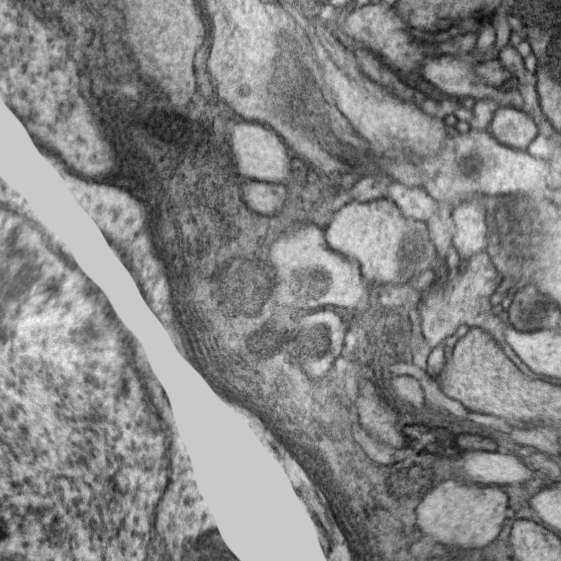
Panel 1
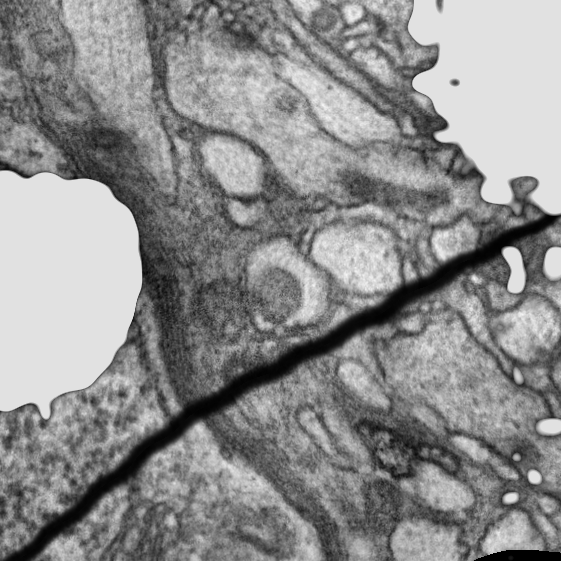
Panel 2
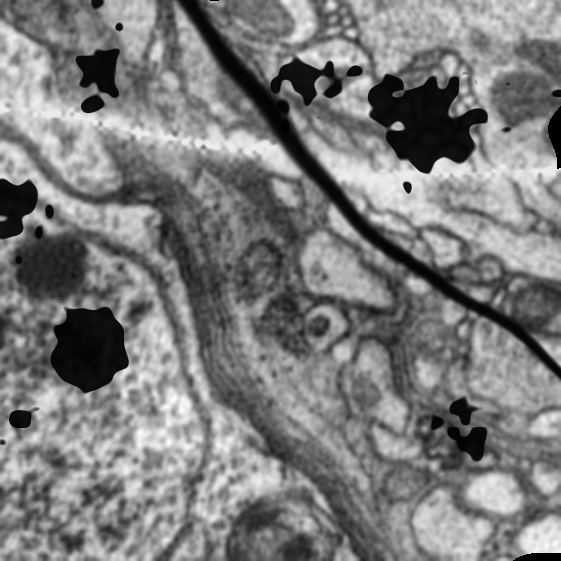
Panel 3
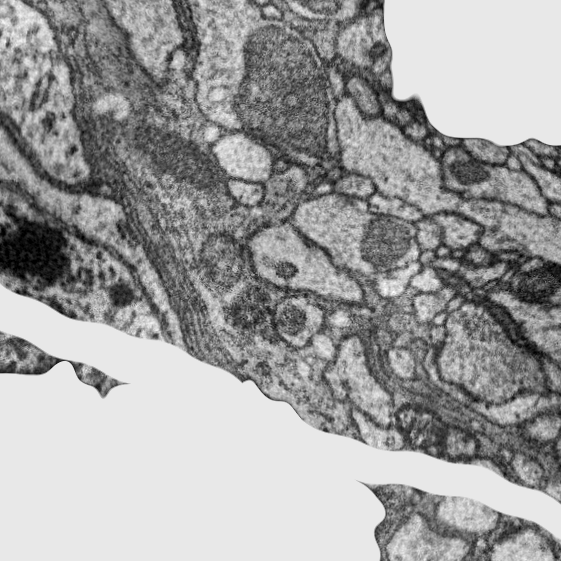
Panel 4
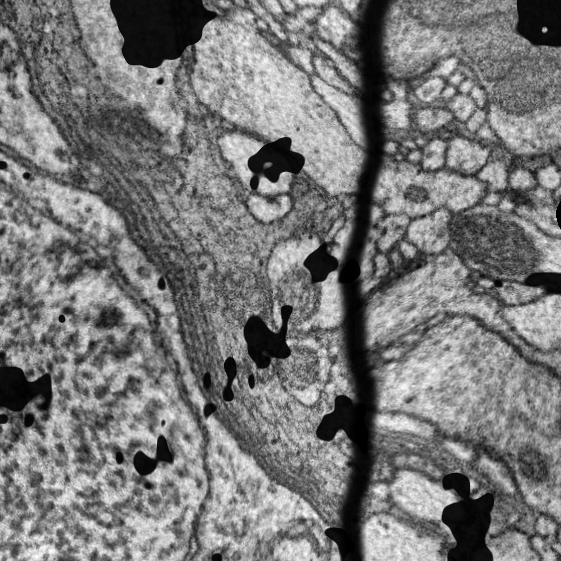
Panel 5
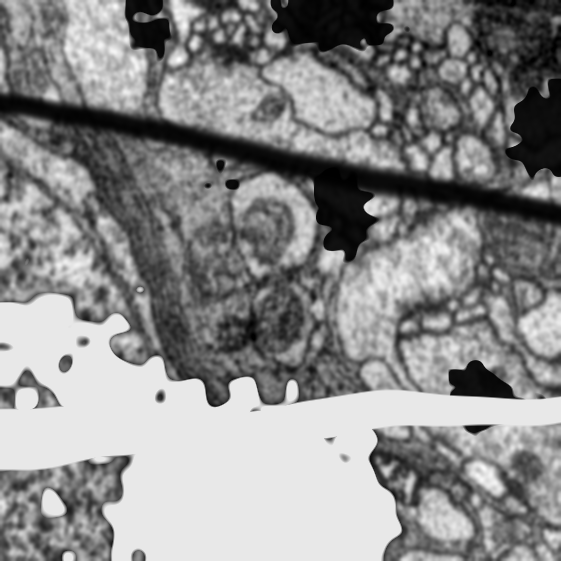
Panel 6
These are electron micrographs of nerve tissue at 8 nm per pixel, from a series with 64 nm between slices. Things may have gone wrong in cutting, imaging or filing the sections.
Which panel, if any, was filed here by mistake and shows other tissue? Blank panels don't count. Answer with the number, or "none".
none

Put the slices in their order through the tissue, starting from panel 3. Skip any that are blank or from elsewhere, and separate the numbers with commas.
3, 4, 1, 5, 2, 6

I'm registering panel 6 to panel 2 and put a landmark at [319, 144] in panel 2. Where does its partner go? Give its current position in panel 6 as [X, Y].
[301, 141]

